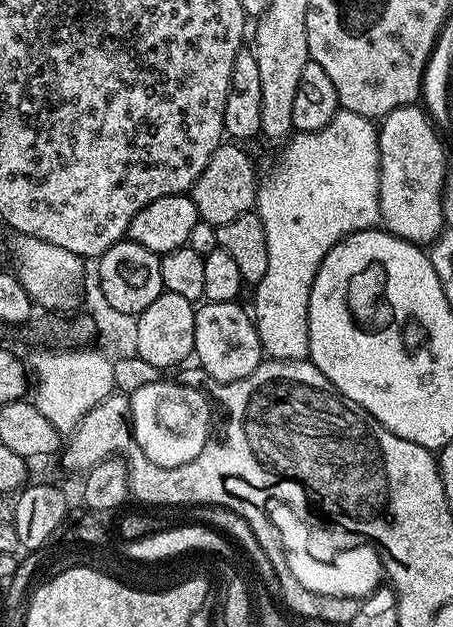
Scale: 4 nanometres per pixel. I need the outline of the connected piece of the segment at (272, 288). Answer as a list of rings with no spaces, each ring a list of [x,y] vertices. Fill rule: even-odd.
[[[338,109],[337,115],[335,115],[331,120],[331,124],[327,124],[318,130],[306,130],[304,132],[294,133],[292,137],[284,143],[283,149],[285,149],[285,151],[282,152],[281,159],[274,164],[273,171],[271,171],[266,178],[264,175],[264,177],[258,181],[255,213],[259,216],[259,220],[263,224],[263,232],[267,232],[267,272],[264,274],[263,280],[259,280],[255,284],[254,290],[257,291],[253,294],[251,317],[253,323],[257,325],[262,351],[264,351],[270,359],[308,359],[309,301],[311,300],[311,284],[315,284],[315,276],[319,272],[319,264],[323,264],[323,256],[327,256],[327,252],[331,252],[331,248],[335,248],[335,244],[339,244],[339,240],[343,240],[355,232],[374,229],[374,227],[381,222],[379,198],[379,176],[381,175],[381,169],[379,168],[379,144],[377,143],[377,132],[378,127],[375,125],[374,119],[364,118],[350,110]]]

